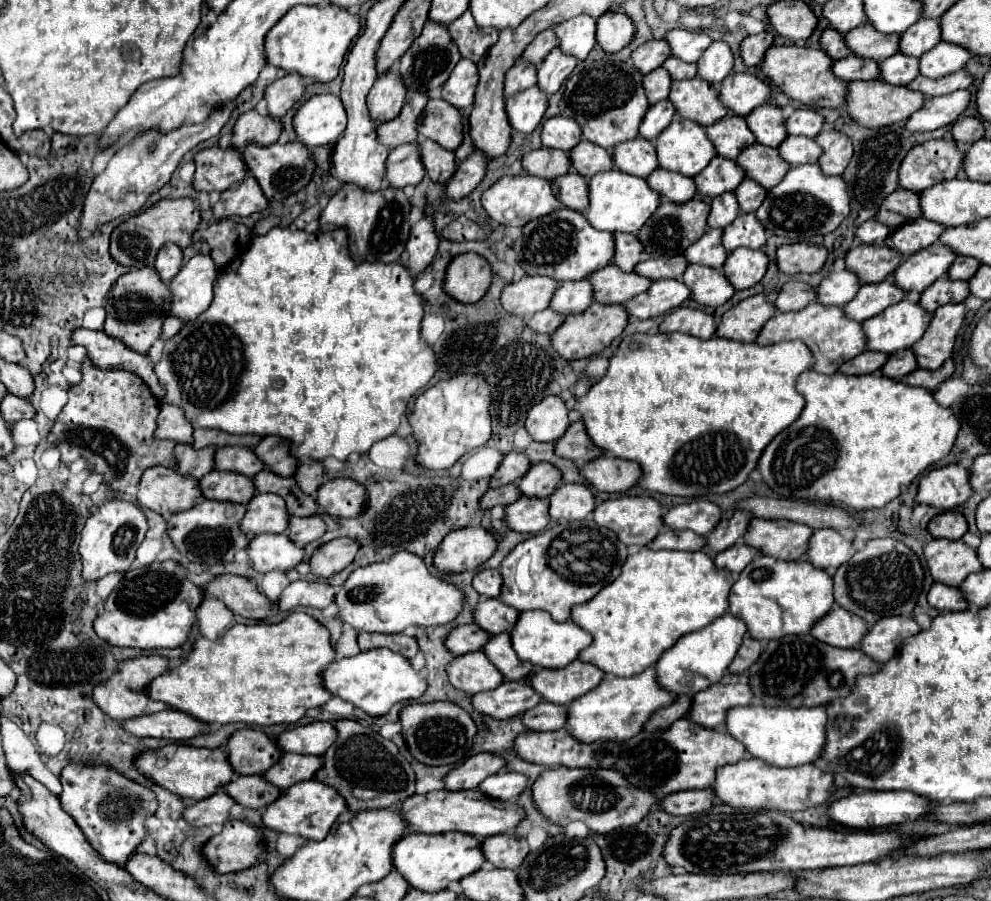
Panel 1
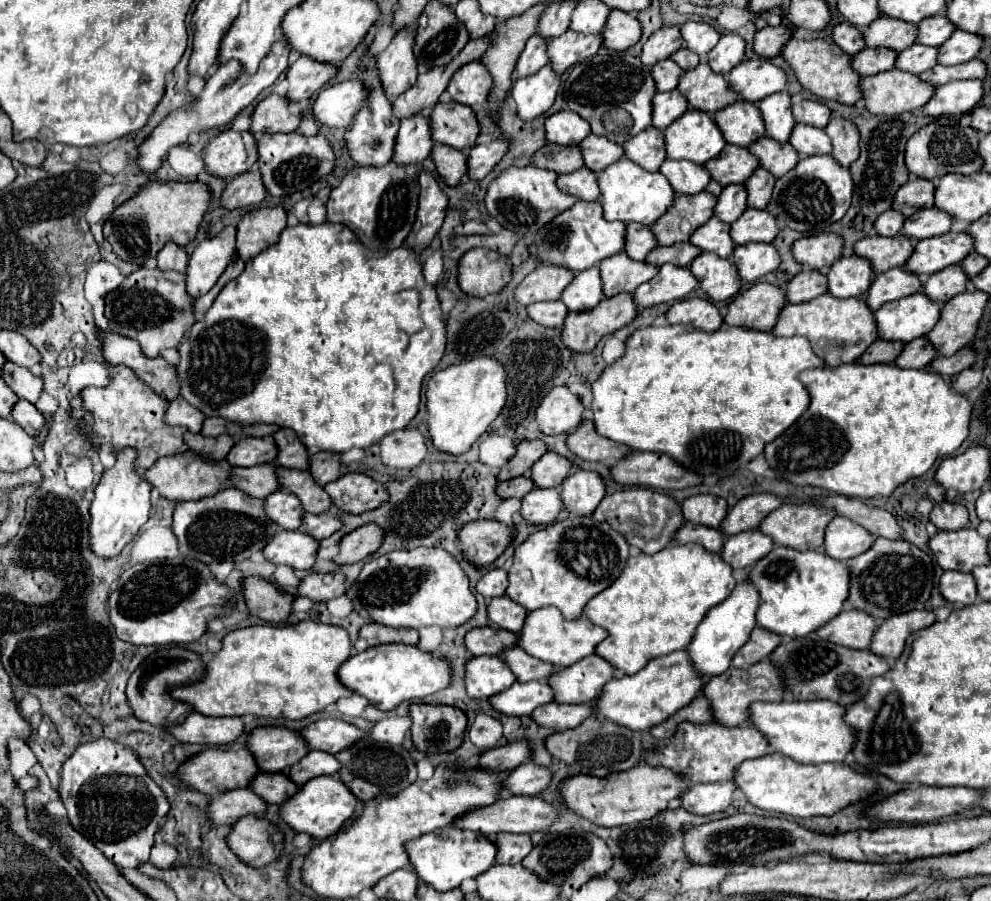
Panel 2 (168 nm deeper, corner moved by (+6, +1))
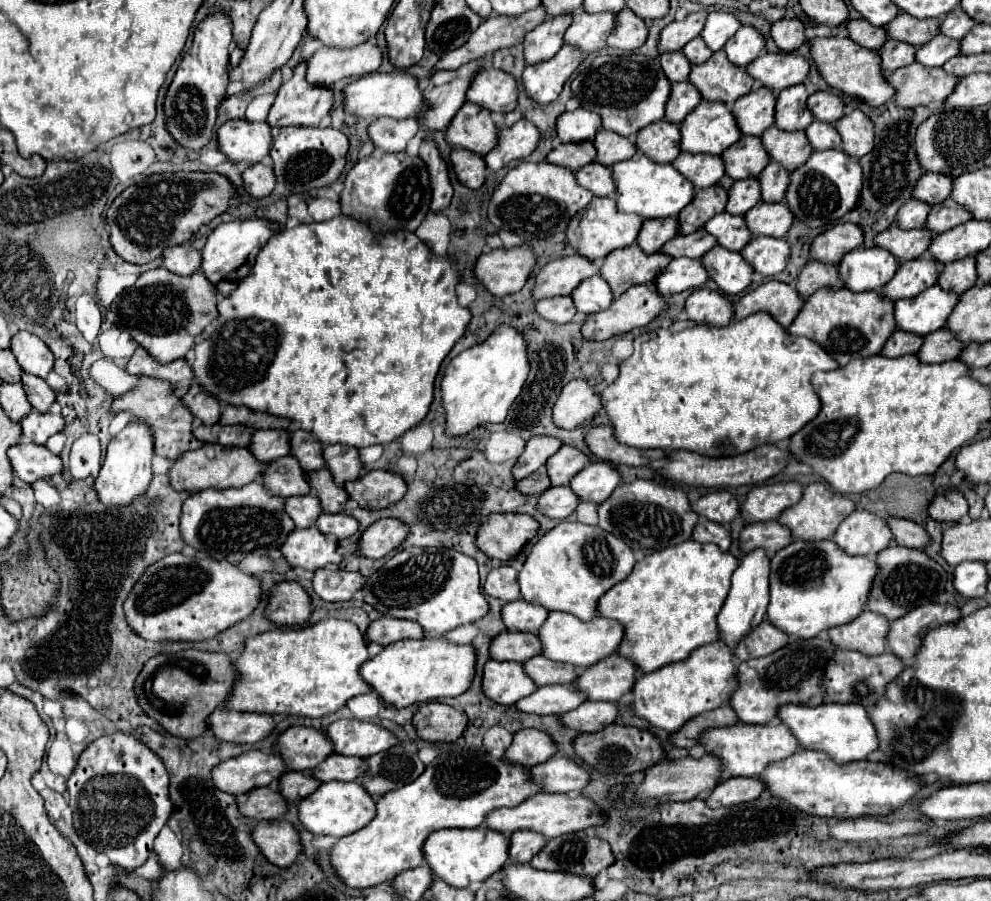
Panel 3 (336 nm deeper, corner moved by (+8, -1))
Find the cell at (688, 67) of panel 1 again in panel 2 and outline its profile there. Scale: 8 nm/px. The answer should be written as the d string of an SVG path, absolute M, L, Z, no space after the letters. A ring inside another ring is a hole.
M680 48L680 50L674 52L670 58L672 58L680 68L684 68L684 70L696 68L698 62L700 62L700 56L696 56L696 52L688 52L688 48Z

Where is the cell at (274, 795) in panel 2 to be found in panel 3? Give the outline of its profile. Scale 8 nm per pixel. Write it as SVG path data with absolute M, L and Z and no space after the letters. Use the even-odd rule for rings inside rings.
M284 772L278 784L278 792L282 794L282 798L286 798L288 802L298 802L300 798L312 794L320 782L316 778L310 778L310 774L306 772Z

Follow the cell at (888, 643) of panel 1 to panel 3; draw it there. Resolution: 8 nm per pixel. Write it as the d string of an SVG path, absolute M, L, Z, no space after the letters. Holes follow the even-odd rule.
M926 604L910 610L906 616L890 624L886 642L888 650L894 652L904 662L910 662L920 646L920 640L926 630L938 628L942 624L958 620L962 614L958 606L952 604Z

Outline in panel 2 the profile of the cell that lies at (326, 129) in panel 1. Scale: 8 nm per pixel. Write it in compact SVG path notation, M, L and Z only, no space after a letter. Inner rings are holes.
M346 80L324 88L314 104L314 116L332 128L348 128L360 108L368 104L368 86L362 80Z

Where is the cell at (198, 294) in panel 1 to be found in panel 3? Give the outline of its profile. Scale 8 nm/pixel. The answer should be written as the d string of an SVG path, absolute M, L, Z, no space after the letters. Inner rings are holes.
M234 220L234 222L222 222L210 236L206 246L202 248L202 274L212 282L218 284L220 280L240 280L246 276L256 260L256 254L262 250L264 242L274 234L276 226L266 220ZM242 268L242 276L240 270Z

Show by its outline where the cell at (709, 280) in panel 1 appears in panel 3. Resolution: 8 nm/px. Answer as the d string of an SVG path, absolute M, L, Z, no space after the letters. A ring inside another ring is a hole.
M714 246L702 256L700 262L706 268L708 278L714 280L724 294L738 294L750 284L752 270L738 252Z

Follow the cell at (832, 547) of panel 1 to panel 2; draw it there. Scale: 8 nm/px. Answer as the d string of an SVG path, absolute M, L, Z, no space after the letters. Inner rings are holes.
M836 516L826 528L826 554L836 560L850 560L866 552L874 544L874 536L844 516Z

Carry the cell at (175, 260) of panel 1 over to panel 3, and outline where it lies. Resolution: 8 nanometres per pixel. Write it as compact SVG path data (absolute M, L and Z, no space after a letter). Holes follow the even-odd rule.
M182 244L164 250L162 266L178 276L190 276L200 268L200 262L200 250L192 248L190 244Z

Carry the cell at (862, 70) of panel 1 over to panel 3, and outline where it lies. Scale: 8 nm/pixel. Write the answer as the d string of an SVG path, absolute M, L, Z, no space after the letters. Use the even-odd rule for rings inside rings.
M886 40L886 44L878 50L882 72L892 72L896 68L912 64L914 62L914 50L916 50L916 46L910 46L910 44L904 44L904 42Z

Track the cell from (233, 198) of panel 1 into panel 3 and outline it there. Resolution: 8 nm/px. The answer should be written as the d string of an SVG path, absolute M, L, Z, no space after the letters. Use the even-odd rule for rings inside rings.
M252 164L250 168L246 168L242 172L242 180L244 180L244 190L256 200L266 198L276 184L272 166L264 166L264 164Z

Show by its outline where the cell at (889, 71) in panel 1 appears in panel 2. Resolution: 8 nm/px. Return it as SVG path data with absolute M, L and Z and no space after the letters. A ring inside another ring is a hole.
M914 44L912 48L906 48L898 54L896 68L912 74L920 74L936 66L936 56L938 56L938 46Z

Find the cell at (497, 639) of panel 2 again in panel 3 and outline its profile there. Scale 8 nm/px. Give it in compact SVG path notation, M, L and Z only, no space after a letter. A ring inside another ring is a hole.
M502 632L490 642L492 660L514 660L524 662L532 656L538 656L542 650L536 634L530 632Z

